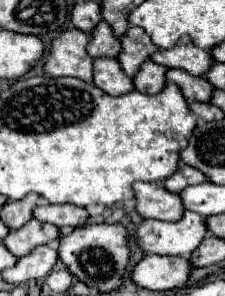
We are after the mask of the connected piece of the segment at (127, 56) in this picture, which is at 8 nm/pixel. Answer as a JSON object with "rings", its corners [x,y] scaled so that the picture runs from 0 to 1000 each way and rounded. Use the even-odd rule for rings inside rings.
{"rings":[[[573,91],[564,111],[538,125],[538,179],[520,186],[520,206],[556,253],[591,260],[618,240],[618,220],[689,172],[698,159],[671,145],[627,91]]]}

